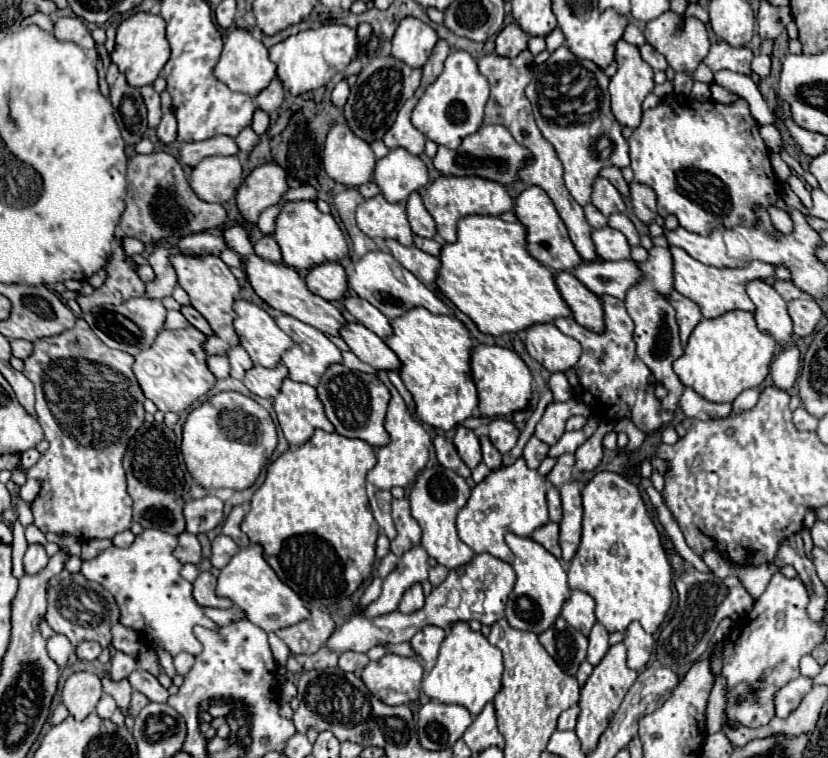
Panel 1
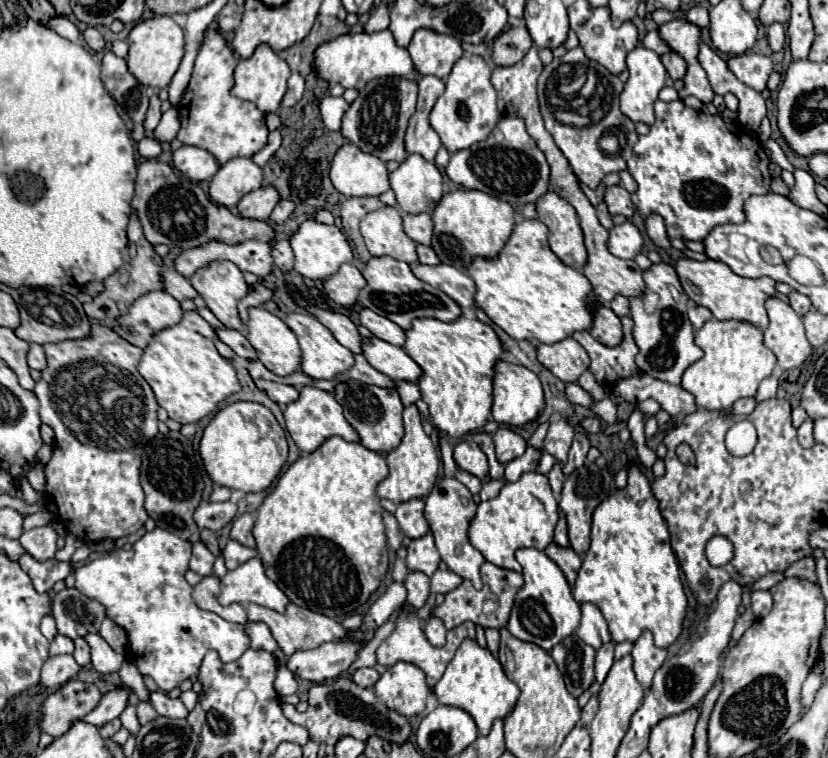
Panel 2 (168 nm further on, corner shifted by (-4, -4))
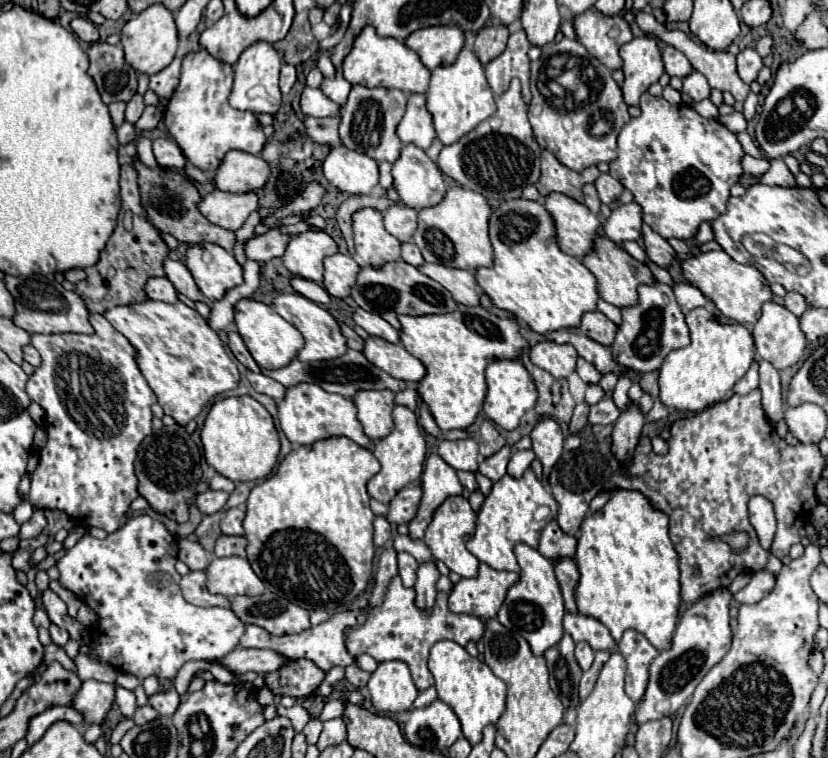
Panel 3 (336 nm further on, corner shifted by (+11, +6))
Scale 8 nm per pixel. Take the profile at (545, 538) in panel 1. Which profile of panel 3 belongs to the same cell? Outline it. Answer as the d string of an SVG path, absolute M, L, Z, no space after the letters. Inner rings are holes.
M565 560L565 564L555 564L555 572L557 572L557 580L561 584L561 592L565 598L565 608L567 612L577 612L577 604L575 604L575 588L579 582L579 568L573 560Z

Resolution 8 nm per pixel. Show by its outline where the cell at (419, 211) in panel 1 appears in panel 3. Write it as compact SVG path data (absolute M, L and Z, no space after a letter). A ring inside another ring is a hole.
M405 204L391 206L385 212L385 230L399 242L411 242L413 232L417 230L417 210Z

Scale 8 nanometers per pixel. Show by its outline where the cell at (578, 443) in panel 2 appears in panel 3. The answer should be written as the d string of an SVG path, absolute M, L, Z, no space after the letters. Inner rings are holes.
M583 400L575 406L573 410L573 418L571 418L571 424L569 424L569 430L571 432L577 432L581 430L585 424L587 424L587 416L589 416L589 404Z

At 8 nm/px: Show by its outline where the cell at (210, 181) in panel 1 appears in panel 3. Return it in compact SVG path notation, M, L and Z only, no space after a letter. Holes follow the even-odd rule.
M229 152L229 156L225 156L225 164L215 172L215 186L233 194L257 192L265 186L269 174L269 164L261 156Z

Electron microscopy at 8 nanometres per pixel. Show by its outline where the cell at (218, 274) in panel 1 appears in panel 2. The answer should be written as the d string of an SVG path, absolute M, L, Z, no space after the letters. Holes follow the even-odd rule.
M210 262L204 268L198 268L190 278L192 288L204 298L208 310L226 326L238 332L244 332L244 322L238 316L236 304L246 296L248 284L244 282L242 272L232 266L232 262Z

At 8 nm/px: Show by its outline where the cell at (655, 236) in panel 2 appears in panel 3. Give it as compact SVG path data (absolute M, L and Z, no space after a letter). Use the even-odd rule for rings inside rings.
M647 224L643 228L643 240L645 240L645 252L647 252L647 258L651 262L655 262L657 266L661 268L669 268L675 260L675 250L671 248L671 244L661 238L659 234L655 234Z

